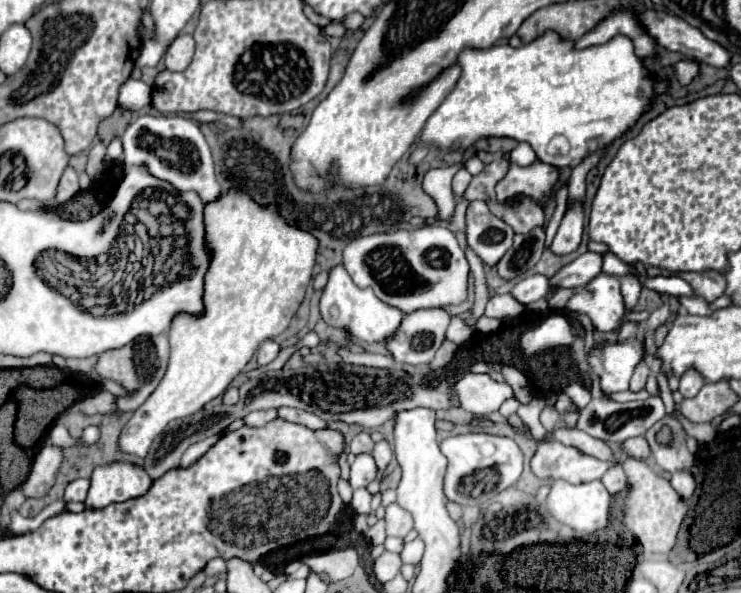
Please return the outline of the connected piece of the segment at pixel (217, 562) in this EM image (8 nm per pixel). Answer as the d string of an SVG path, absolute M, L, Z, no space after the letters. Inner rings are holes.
M213 558L213 560L209 560L209 562L205 564L203 572L205 572L207 576L221 576L221 574L223 574L223 564L225 564L223 558Z

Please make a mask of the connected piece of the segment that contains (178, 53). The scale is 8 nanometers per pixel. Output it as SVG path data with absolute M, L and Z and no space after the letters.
M179 34L177 40L171 44L171 48L165 54L165 68L173 72L183 72L193 58L193 50L195 50L193 36Z

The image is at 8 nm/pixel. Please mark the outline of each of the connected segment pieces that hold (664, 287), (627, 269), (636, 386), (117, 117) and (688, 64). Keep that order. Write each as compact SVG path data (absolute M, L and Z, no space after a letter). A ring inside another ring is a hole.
M657 276L657 278L641 278L641 284L645 284L651 290L657 290L661 294L669 294L669 296L695 296L693 288L679 276Z
M605 252L605 254L603 254L603 268L605 268L607 274L613 274L613 276L623 276L623 274L635 272L631 266L623 264L623 262L621 262L615 254L611 254L611 252Z
M641 362L637 368L635 368L635 374L631 378L631 384L629 384L629 390L631 392L639 392L645 388L645 382L647 382L647 376L649 376L649 368L645 362Z
M117 106L115 112L99 124L99 128L97 128L99 140L103 140L105 144L109 144L113 140L113 136L121 136L125 132L125 128L127 128L129 122L131 122L131 112L127 108Z
M679 60L673 66L673 70L675 70L675 78L683 86L687 86L687 84L691 84L699 76L699 62L695 62L695 60Z

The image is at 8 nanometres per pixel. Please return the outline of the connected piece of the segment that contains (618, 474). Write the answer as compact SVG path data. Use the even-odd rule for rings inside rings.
M617 464L615 468L611 468L605 476L603 476L603 484L607 488L609 494L617 494L621 492L623 488L627 488L627 478L625 478L625 472L623 468Z

